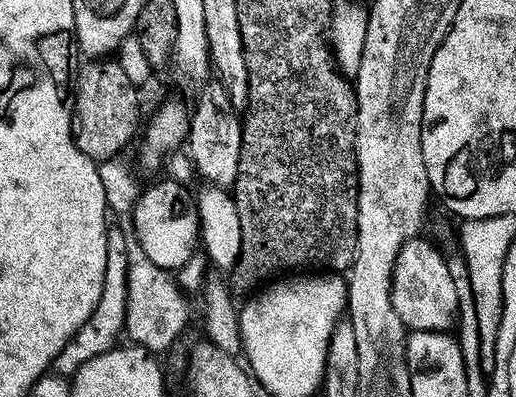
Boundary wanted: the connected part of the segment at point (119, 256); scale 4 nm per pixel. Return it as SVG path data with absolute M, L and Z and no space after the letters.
M116 223L111 224L106 239L106 274L103 280L102 296L94 309L94 314L83 324L70 343L62 349L53 361L55 374L70 377L76 373L82 363L96 358L100 354L117 346L118 337L123 334L125 311L127 305L127 269L128 255L126 255L126 239Z

